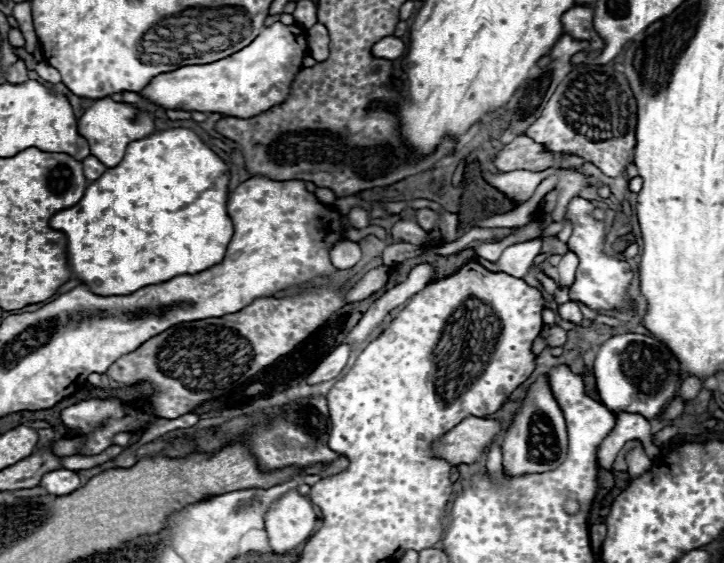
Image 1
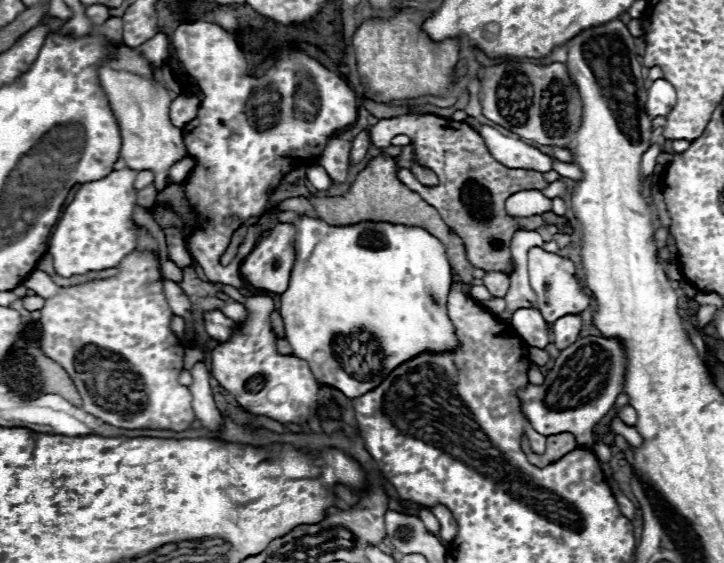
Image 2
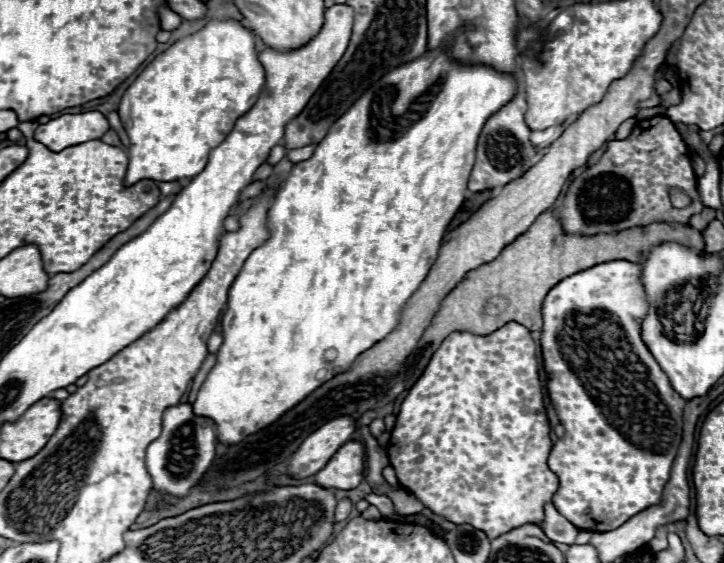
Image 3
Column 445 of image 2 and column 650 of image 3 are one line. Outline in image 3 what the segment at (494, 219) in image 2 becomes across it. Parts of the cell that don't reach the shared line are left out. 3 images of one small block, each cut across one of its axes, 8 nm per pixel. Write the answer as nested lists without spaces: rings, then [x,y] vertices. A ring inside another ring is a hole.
[[[654,116],[650,120],[642,120],[636,124],[632,134],[626,140],[612,140],[608,142],[606,152],[602,154],[600,162],[588,170],[584,170],[568,188],[564,196],[564,206],[560,212],[562,228],[570,234],[600,234],[600,232],[618,232],[628,230],[634,226],[644,226],[654,220],[667,223],[684,224],[689,219],[703,210],[703,204],[699,200],[697,189],[698,177],[690,164],[690,150],[684,144],[682,136],[674,128],[674,124],[664,116]],[[670,188],[682,188],[686,194],[690,194],[691,203],[684,208],[674,208],[670,204],[668,190]]]

